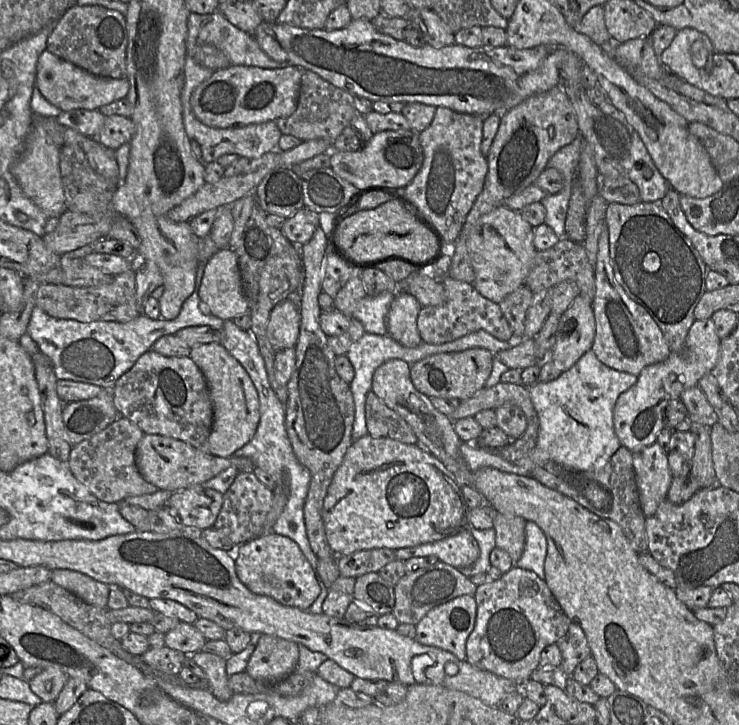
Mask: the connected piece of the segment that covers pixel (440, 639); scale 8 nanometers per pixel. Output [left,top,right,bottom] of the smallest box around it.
[415,595,477,660]

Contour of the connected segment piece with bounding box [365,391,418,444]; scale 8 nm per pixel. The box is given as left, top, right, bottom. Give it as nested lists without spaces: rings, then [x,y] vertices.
[[[370,391],[366,396],[365,419],[368,435],[390,438],[405,444],[417,444],[418,439],[409,424]]]

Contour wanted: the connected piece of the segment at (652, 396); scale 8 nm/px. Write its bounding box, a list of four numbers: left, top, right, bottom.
[614,318,720,453]

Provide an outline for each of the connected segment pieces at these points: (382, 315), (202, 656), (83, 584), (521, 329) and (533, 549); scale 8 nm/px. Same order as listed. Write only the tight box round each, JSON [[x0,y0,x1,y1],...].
[[351,291,394,335],[191,651,233,701],[51,569,110,608],[499,285,533,339],[516,521,547,581]]

